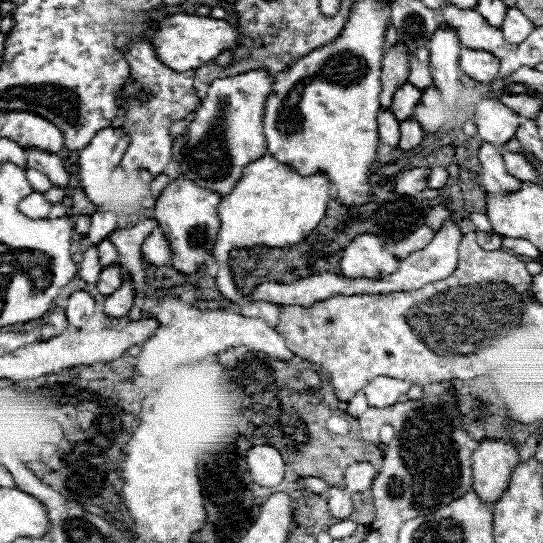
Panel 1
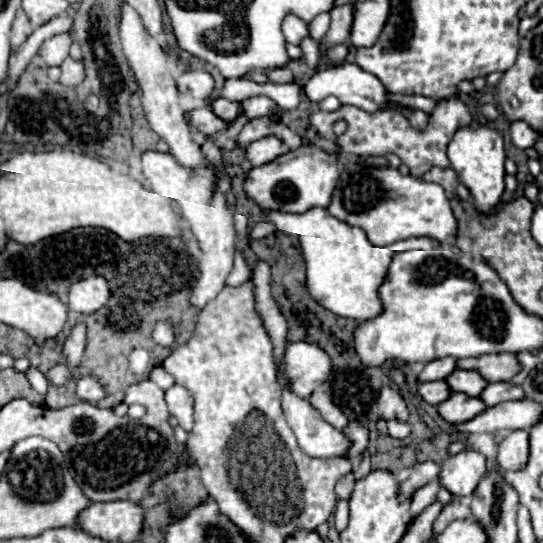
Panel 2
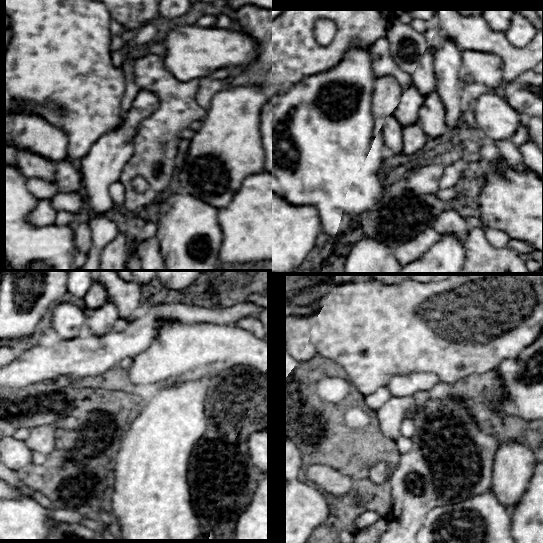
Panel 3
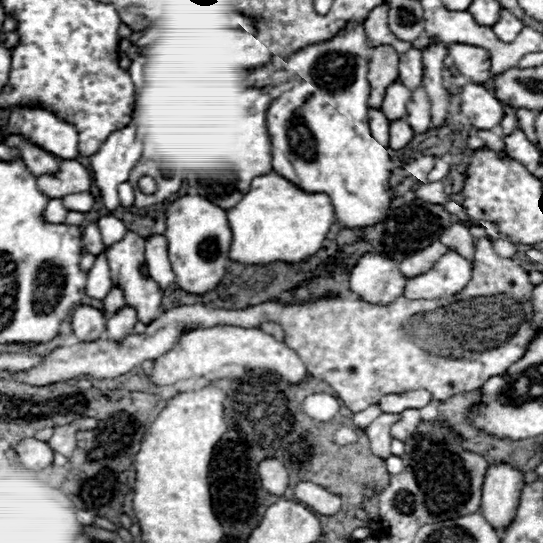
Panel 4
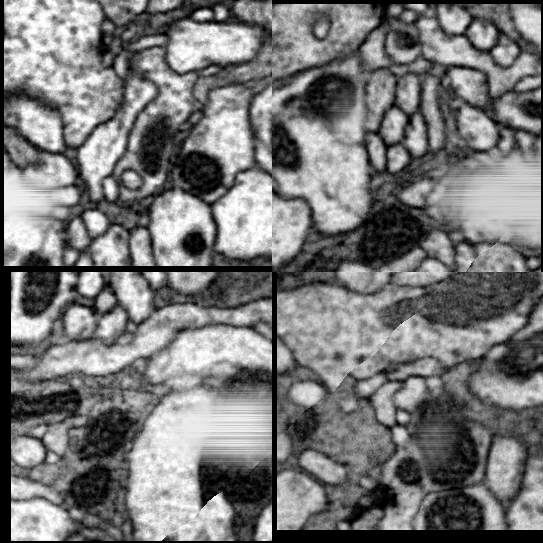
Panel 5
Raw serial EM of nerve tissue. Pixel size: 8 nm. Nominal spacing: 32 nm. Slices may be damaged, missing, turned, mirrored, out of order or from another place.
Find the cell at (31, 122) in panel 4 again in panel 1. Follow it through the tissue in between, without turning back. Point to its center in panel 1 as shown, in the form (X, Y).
(27, 130)

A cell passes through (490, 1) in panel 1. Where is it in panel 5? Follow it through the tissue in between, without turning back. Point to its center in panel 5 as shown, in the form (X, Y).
(484, 36)

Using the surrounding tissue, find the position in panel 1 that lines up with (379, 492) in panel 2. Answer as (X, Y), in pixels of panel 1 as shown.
(501, 206)

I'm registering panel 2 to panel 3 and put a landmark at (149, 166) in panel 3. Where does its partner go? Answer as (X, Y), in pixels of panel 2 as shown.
(358, 132)

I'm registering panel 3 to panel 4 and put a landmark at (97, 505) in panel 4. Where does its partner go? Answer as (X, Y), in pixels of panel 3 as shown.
(77, 504)

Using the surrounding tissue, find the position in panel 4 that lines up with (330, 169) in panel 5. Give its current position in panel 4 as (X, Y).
(351, 165)

